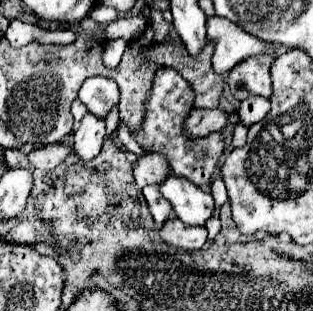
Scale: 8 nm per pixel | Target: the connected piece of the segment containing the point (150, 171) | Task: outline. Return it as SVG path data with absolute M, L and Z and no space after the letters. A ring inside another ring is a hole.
M145 154L141 156L135 164L133 164L133 174L135 174L135 182L139 184L139 188L147 186L147 184L159 184L169 172L169 164L161 154Z

